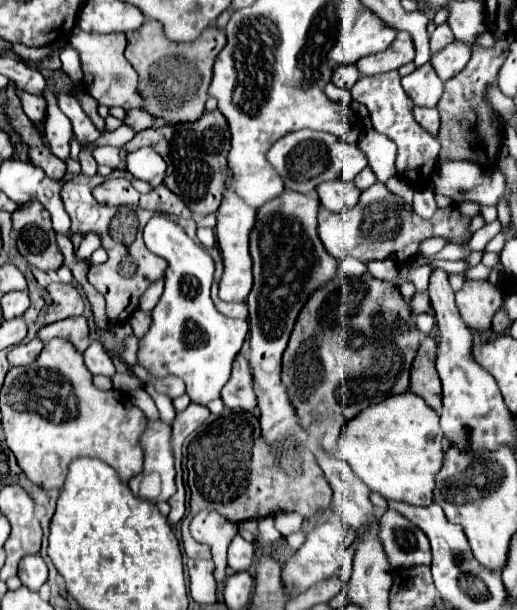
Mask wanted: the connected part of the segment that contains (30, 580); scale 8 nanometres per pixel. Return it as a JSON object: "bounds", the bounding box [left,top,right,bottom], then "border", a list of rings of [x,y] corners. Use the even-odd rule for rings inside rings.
{"bounds":[19,554,47,592],"border":[[[39,554],[37,556],[25,556],[19,562],[19,578],[21,578],[23,586],[37,592],[47,582],[47,566],[45,566],[43,558]]]}

